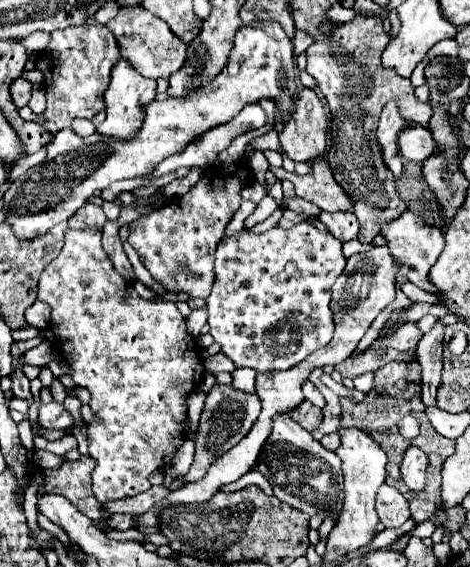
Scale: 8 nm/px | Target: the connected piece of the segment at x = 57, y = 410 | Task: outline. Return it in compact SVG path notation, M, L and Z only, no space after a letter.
M52 400L40 406L40 426L48 430L66 430L74 426L72 414L64 408L64 404Z

